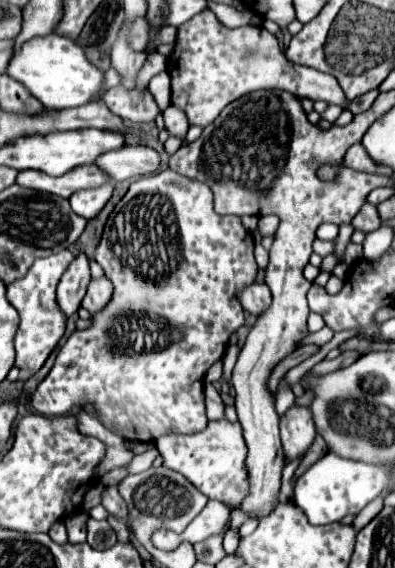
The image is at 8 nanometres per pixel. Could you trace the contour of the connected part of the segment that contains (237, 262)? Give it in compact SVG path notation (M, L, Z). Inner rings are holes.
M162 170L154 176L144 176L130 184L126 196L116 204L112 214L106 220L102 238L96 246L96 262L102 266L106 278L112 282L114 292L110 302L94 312L90 316L92 326L74 332L66 344L58 350L58 356L54 360L52 370L48 376L38 384L36 392L32 394L32 406L42 416L66 416L72 412L72 408L94 408L94 412L100 416L100 422L114 434L120 434L128 442L156 442L160 436L166 434L194 434L202 432L208 424L206 418L206 400L204 400L204 376L208 368L218 362L224 356L228 338L234 330L238 330L244 324L244 310L238 304L234 292L242 288L242 284L250 284L256 276L256 260L254 260L254 240L252 234L242 226L240 216L220 216L212 210L212 190L198 180L190 180L174 170Z

